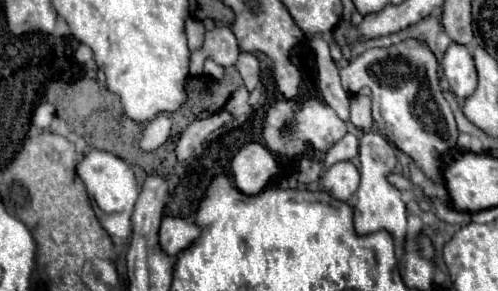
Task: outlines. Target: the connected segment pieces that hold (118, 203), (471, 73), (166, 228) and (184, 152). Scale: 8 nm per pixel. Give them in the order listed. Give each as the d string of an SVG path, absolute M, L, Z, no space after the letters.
M92 150L90 154L84 156L84 160L78 164L78 176L84 180L90 202L94 206L94 212L100 220L100 224L104 226L104 230L110 234L114 244L128 244L126 240L132 234L132 212L134 212L134 204L138 200L140 194L140 186L136 182L136 176L130 168L130 164L126 164L122 158L110 154L110 152L100 152L100 150Z
M450 44L444 54L442 70L456 98L470 98L474 94L474 86L478 84L478 76L474 70L474 58L466 46Z
M166 216L162 220L158 240L162 248L172 256L172 254L182 252L186 246L190 246L190 242L194 242L194 238L198 238L200 232L202 230L198 230L198 224L194 220Z
M222 110L222 112L212 114L210 118L192 122L192 124L180 134L180 138L178 138L178 142L176 142L176 156L178 156L178 160L190 158L190 156L194 154L194 150L204 142L204 138L206 138L210 132L218 130L220 126L228 124L230 120L232 120L230 112Z

